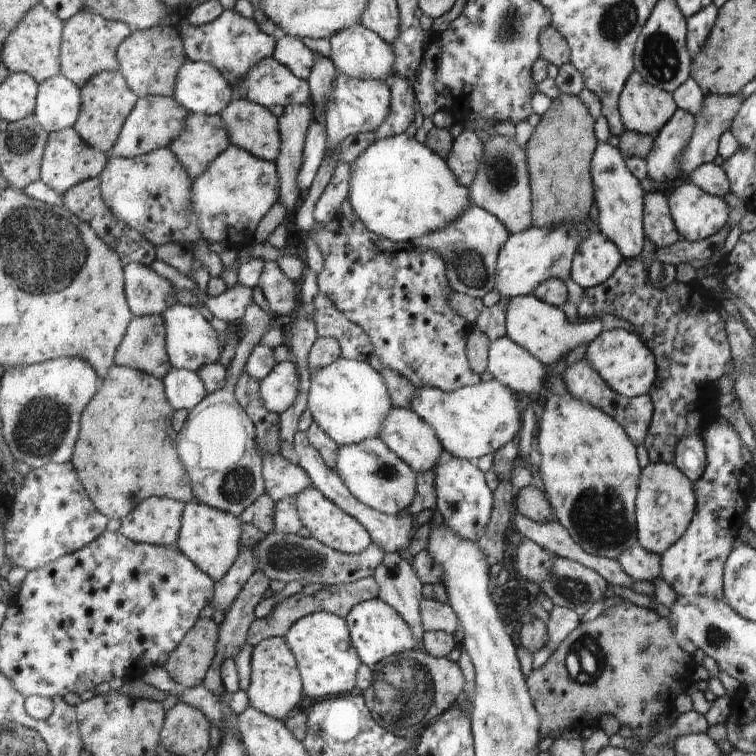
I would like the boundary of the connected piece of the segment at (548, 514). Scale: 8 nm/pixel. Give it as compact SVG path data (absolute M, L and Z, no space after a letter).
M534 485L521 488L515 501L515 508L518 512L534 522L553 522L552 520L556 520L552 514L547 493L537 489Z

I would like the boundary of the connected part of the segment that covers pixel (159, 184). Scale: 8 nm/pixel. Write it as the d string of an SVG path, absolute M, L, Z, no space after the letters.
M168 147L140 157L112 157L99 177L108 208L137 230L146 241L152 242L154 247L175 242L192 250L202 239L197 216L191 209L193 179Z

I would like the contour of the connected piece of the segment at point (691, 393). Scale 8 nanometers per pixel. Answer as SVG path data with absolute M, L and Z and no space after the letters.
M624 259L623 264L616 270L611 278L603 285L581 290L585 292L582 302L578 304L578 317L580 320L601 318L602 314L616 315L628 324L634 326L634 332L656 350L656 362L660 362L660 382L655 382L656 390L652 390L650 399L654 400L654 417L651 420L650 432L643 442L650 462L675 461L675 447L680 438L690 434L706 434L706 430L721 417L717 409L717 396L714 386L720 386L724 378L728 378L735 370L732 359L731 343L728 342L728 318L724 318L724 310L720 310L718 298L708 294L701 284L694 281L674 281L662 290L648 281L648 269L640 259Z

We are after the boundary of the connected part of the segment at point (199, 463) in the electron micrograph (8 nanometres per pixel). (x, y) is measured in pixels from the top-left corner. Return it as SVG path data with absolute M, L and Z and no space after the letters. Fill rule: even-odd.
M250 302L242 316L242 335L241 340L236 348L231 365L226 368L226 382L224 386L218 388L216 392L210 392L207 397L189 411L184 428L179 432L179 453L184 464L188 466L188 474L192 477L192 492L200 503L210 505L218 510L239 516L252 505L252 502L258 500L266 492L266 483L263 479L263 457L261 448L256 439L256 427L251 422L250 416L243 407L240 406L239 400L236 399L236 382L244 374L244 368L248 356L252 350L260 343L260 338L271 330L270 327L271 313L262 311L254 302Z

